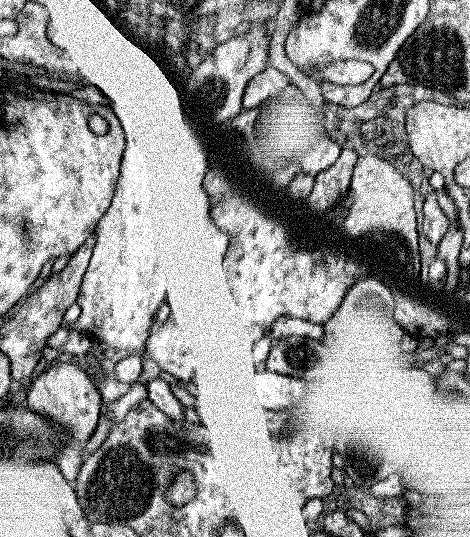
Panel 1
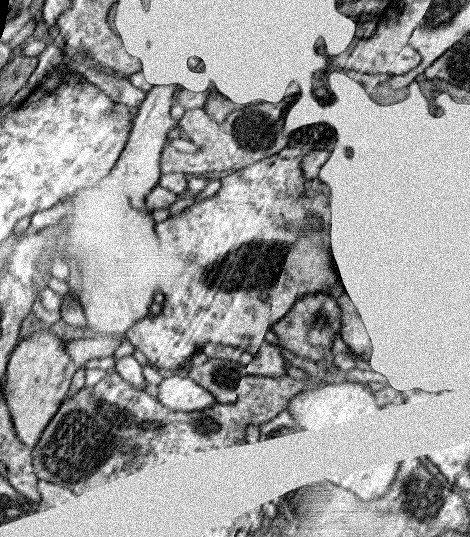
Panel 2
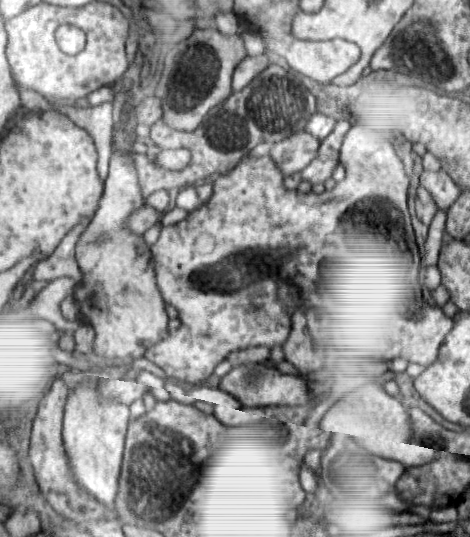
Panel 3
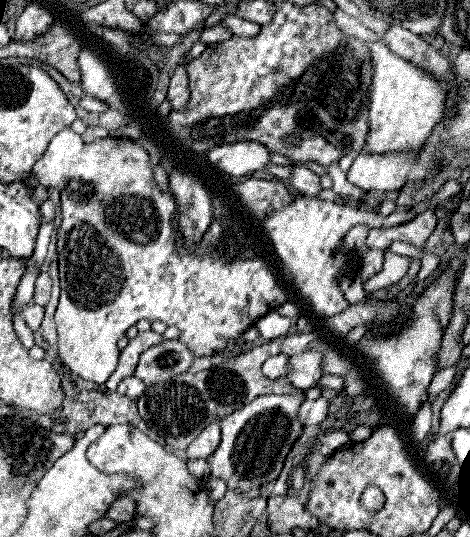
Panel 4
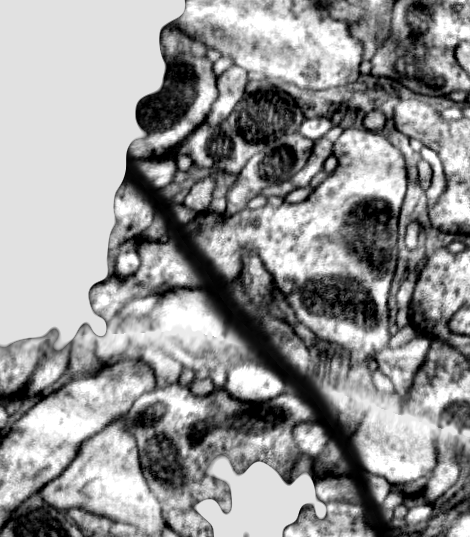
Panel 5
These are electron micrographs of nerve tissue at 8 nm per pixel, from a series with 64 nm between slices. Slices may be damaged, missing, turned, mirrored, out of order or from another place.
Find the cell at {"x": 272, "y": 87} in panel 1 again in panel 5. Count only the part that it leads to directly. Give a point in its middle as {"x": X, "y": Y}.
{"x": 232, "y": 84}

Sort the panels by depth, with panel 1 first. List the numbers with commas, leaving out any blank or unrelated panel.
1, 2, 3, 4, 5

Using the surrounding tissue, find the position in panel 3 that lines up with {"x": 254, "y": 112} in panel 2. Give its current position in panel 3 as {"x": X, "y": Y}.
{"x": 220, "y": 108}

